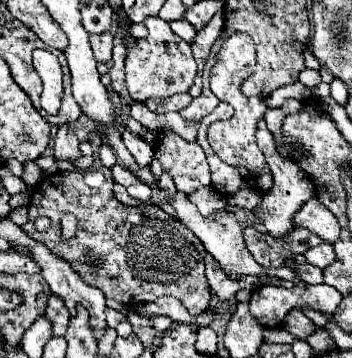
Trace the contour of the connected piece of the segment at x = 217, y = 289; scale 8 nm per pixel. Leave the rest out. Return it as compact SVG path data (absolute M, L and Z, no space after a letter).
M206 255L206 279L208 279L208 285L210 285L210 291L220 299L220 301L228 301L230 297L234 297L236 291L240 289L258 289L262 285L260 277L230 277L222 271L222 267L218 265L218 261L212 257L212 255Z

